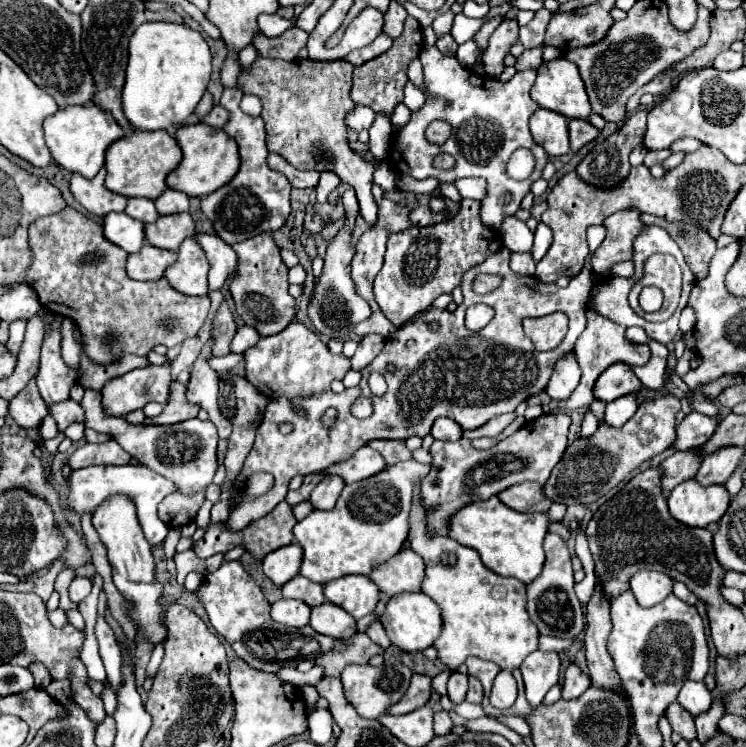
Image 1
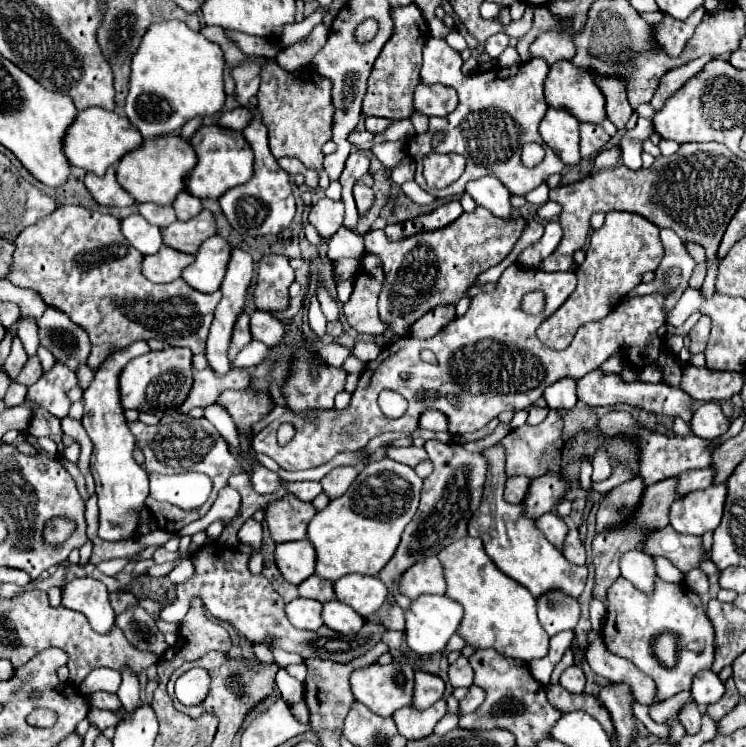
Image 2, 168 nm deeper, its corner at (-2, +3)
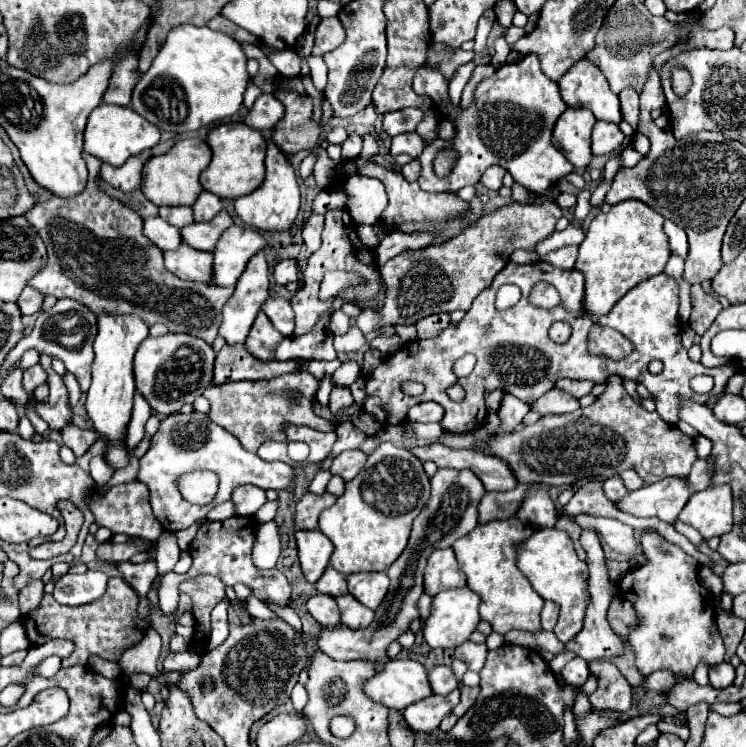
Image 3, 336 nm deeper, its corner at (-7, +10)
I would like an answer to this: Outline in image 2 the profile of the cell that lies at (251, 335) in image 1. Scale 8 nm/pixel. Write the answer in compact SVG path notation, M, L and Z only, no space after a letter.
M256 310L250 316L250 334L252 334L254 340L264 342L266 346L274 346L282 338L284 326L276 316Z

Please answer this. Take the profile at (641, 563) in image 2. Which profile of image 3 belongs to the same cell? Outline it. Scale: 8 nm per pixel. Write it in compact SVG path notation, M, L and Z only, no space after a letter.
M575 515L573 521L581 527L581 529L591 529L597 535L601 535L605 539L605 543L619 551L619 553L627 553L633 555L637 549L637 539L633 535L633 529L617 519L609 519L609 517L595 517L595 515Z

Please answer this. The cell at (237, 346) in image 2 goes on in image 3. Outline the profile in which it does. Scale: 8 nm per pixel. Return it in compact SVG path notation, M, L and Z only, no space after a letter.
M259 313L259 317L255 319L255 325L251 327L251 333L245 341L245 347L251 355L263 359L263 361L271 361L273 359L273 351L275 347L283 341L285 337L275 331L275 327L271 325L271 321L265 317L265 313Z

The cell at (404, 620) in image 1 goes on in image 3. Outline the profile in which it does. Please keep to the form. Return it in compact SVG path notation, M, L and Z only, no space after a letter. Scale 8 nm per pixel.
M469 587L461 589L449 589L433 597L433 609L429 619L423 625L423 637L429 643L429 647L441 647L441 649L455 649L461 643L469 639L469 635L477 629L481 617L479 617L479 603L481 597L473 593Z

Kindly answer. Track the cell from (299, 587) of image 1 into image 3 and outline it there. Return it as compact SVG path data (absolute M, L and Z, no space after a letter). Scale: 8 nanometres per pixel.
M327 567L323 577L315 583L317 591L319 593L325 593L325 595L331 595L331 597L339 597L339 595L345 595L347 593L347 579L343 573L335 571L333 567Z

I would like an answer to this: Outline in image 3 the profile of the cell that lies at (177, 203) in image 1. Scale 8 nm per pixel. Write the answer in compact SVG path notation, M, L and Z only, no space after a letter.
M203 191L197 199L197 203L193 205L195 221L211 221L221 209L223 209L221 199L209 191Z

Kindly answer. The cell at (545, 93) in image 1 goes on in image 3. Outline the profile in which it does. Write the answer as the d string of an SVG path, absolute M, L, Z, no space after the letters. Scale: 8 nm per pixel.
M581 59L559 81L561 97L567 107L591 109L597 119L621 123L619 97L609 89L605 75L591 61Z

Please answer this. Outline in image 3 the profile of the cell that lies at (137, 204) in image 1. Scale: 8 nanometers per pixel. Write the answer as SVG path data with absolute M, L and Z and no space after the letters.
M159 207L159 217L181 229L181 227L193 223L193 209L191 207L177 207L177 209Z

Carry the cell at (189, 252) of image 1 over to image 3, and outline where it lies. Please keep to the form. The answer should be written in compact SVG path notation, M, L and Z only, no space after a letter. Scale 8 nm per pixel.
M239 225L227 229L227 233L223 233L223 237L219 239L213 251L215 257L213 285L217 283L223 287L235 287L249 259L265 247L267 241L255 229L247 229Z

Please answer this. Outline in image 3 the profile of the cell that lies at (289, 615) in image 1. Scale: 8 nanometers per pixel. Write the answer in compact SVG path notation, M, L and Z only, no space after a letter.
M319 593L319 595L311 597L307 601L307 609L315 617L315 621L321 623L323 627L337 627L337 625L341 625L341 613L339 613L339 607L337 607L335 599L331 599L325 594Z

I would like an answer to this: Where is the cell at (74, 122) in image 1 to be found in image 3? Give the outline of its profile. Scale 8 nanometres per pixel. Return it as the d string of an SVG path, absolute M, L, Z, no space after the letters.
M101 103L89 115L85 127L85 151L109 165L123 165L129 157L155 147L159 139L161 139L161 131L149 121L143 121L143 117L139 117L131 107L119 107L107 103Z

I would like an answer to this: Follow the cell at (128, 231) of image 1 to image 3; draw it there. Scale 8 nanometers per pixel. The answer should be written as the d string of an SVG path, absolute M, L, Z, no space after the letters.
M149 217L149 219L145 219L143 233L145 233L161 251L177 249L177 247L183 243L179 229L175 229L173 225L169 225L167 221L163 221L161 217Z

